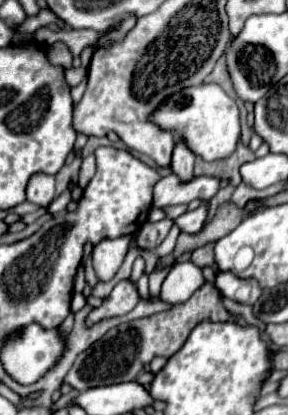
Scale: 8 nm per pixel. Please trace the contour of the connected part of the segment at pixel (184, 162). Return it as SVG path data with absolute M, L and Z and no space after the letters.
M175 140L175 148L171 154L171 168L181 180L191 180L193 178L193 162L195 154L187 148L185 140Z

